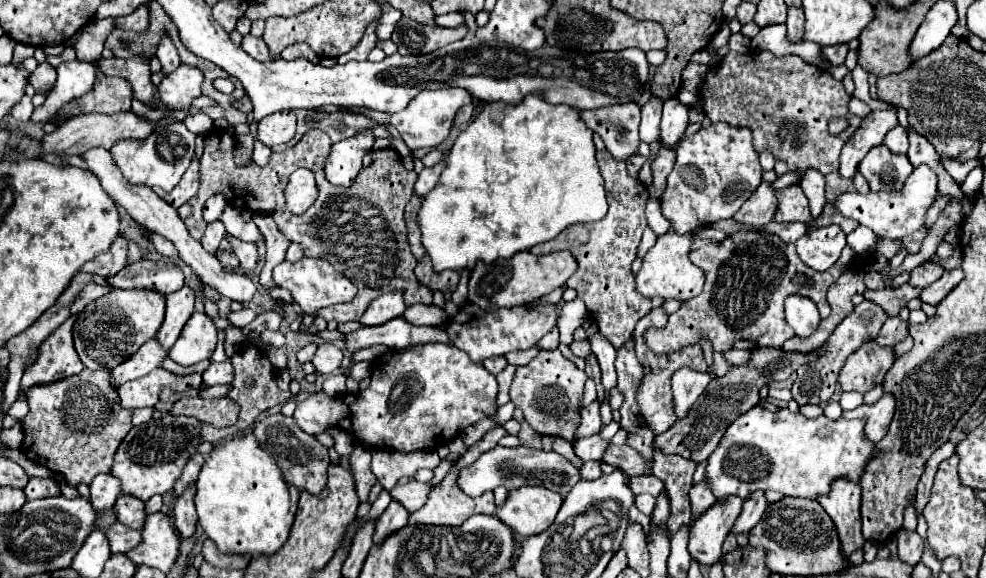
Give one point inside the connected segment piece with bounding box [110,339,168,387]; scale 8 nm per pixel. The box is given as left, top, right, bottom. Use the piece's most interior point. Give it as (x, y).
(149, 356)

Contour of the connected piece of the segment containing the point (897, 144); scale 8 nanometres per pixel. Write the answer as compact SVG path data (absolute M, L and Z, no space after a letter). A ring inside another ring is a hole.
M896 125L894 129L890 129L890 133L884 137L884 145L892 151L892 153L906 153L908 151L908 133L902 125Z

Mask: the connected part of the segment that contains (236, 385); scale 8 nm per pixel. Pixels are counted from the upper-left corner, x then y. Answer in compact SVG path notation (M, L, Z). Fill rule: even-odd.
M246 347L242 351L236 351L230 361L232 361L232 367L234 367L234 381L232 381L230 391L228 391L226 396L240 405L240 417L238 417L238 423L236 423L238 431L242 431L248 425L252 425L262 411L274 407L274 405L280 405L280 403L284 403L284 401L288 401L292 397L290 391L282 391L276 385L276 369L270 363L266 351L260 351L260 349L254 349L254 347ZM248 377L254 379L254 387L246 387L244 385L244 381Z

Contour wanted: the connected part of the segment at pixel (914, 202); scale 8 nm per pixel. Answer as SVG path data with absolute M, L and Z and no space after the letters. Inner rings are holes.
M918 165L914 167L912 175L906 179L906 185L902 193L842 193L836 201L836 207L844 217L856 219L860 225L872 229L880 237L890 237L890 239L904 239L918 231L924 225L926 211L928 207L936 201L936 187L938 187L938 177L928 165Z

